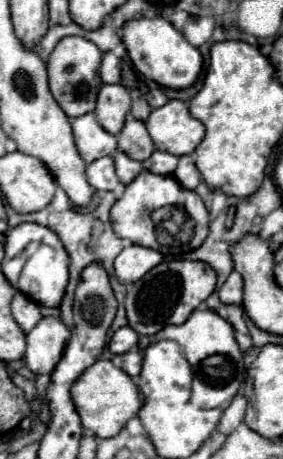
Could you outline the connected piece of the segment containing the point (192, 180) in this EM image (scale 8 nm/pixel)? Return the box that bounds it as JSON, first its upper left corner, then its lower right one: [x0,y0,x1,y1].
[174,156,200,190]

